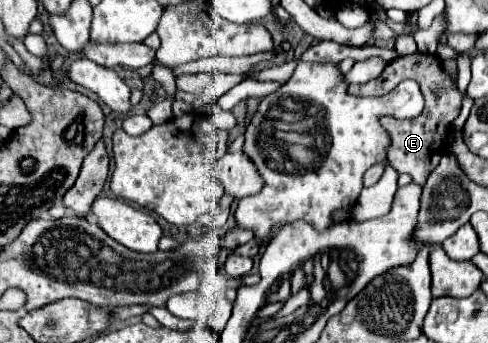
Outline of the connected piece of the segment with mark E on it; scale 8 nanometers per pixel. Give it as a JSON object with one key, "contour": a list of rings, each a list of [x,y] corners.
{"contour":[[[421,53],[399,57],[397,61],[391,61],[377,79],[373,79],[373,81],[369,81],[365,85],[349,85],[349,93],[351,95],[381,95],[381,93],[389,93],[403,79],[413,79],[413,81],[419,83],[419,87],[423,91],[423,97],[425,97],[425,109],[423,109],[423,113],[419,117],[415,117],[411,121],[399,121],[399,119],[393,119],[393,117],[383,117],[381,125],[391,135],[389,163],[393,165],[393,169],[397,173],[409,173],[413,177],[413,181],[423,187],[427,177],[431,175],[431,169],[435,169],[435,165],[437,165],[433,155],[441,157],[443,151],[447,151],[451,125],[459,117],[461,99],[463,97],[457,91],[455,83],[443,73],[439,57],[437,55],[421,55]]]}

